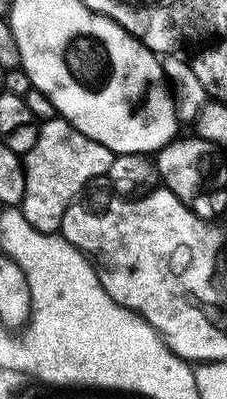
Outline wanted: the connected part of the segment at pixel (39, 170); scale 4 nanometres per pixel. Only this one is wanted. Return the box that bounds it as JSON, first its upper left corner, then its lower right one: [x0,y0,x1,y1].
[22,118,114,233]

